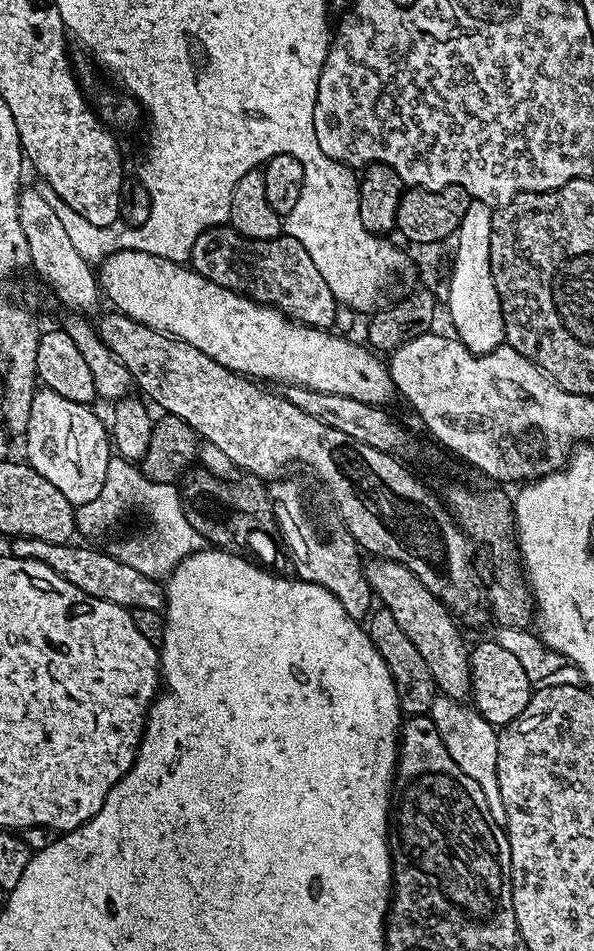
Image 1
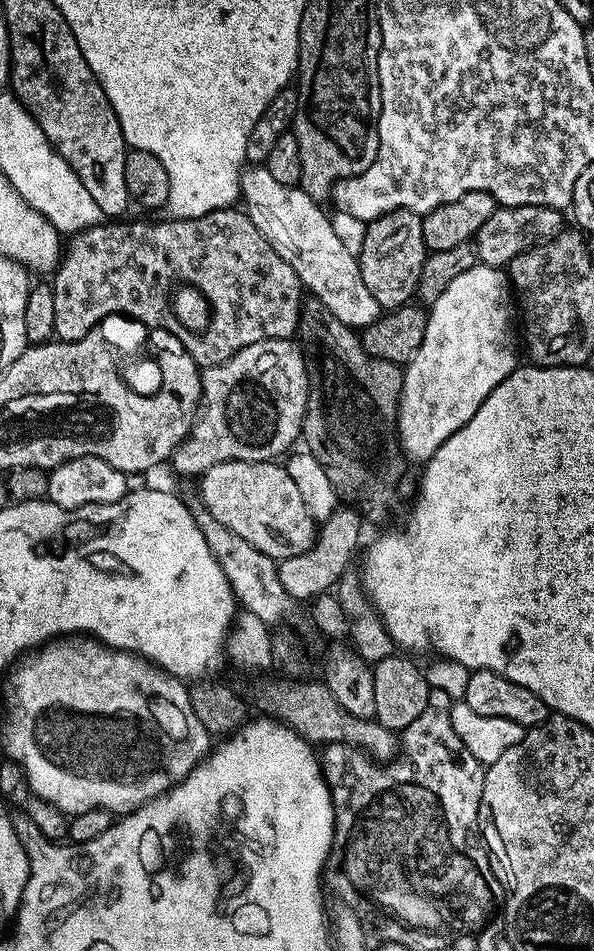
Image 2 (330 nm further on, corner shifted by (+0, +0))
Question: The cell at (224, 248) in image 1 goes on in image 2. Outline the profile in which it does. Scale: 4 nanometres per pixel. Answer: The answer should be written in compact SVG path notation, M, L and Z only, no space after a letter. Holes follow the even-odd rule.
M235 207L219 208L202 218L164 220L157 224L93 223L75 233L80 244L72 244L69 248L67 245L50 280L54 294L55 337L59 341L80 341L97 329L104 318L124 315L140 321L150 330L164 328L177 335L184 351L191 354L197 367L205 369L220 365L238 354L238 350L254 346L254 342L286 340L297 335L302 303L298 274L294 274L285 260L278 258L274 246L262 238L258 226L250 222L247 212ZM175 284L196 288L207 298L210 319L202 334L182 327L171 312L168 293Z

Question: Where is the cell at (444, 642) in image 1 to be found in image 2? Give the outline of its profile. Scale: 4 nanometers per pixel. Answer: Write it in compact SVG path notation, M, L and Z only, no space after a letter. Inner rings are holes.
M226 460L204 470L198 483L200 500L204 503L201 504L203 511L209 512L218 522L222 522L222 526L234 530L238 538L246 538L246 542L250 542L254 550L262 550L262 554L266 554L271 560L279 562L286 558L294 558L298 554L306 554L306 550L310 550L316 543L318 524L303 504L302 495L299 494L283 463L270 460Z

